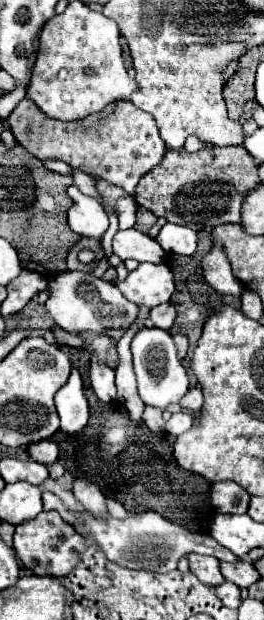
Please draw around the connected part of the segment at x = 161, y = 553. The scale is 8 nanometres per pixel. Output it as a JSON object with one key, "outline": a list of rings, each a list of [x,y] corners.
{"outline":[[[43,492],[43,504],[45,504],[45,510],[57,510],[61,514],[61,518],[65,518],[65,522],[69,522],[69,524],[73,524],[77,528],[77,532],[91,536],[113,562],[119,562],[121,566],[127,566],[127,568],[151,570],[151,572],[169,572],[169,570],[175,570],[177,568],[177,560],[181,556],[189,554],[189,552],[215,556],[217,560],[225,560],[225,562],[237,562],[237,560],[241,560],[229,548],[217,544],[211,536],[189,532],[183,526],[167,522],[163,516],[159,516],[155,512],[131,514],[125,520],[117,520],[117,518],[93,518],[87,512],[83,512],[83,516],[77,518],[75,514],[69,514],[65,510],[65,506],[61,504],[61,500],[53,492]]]}

